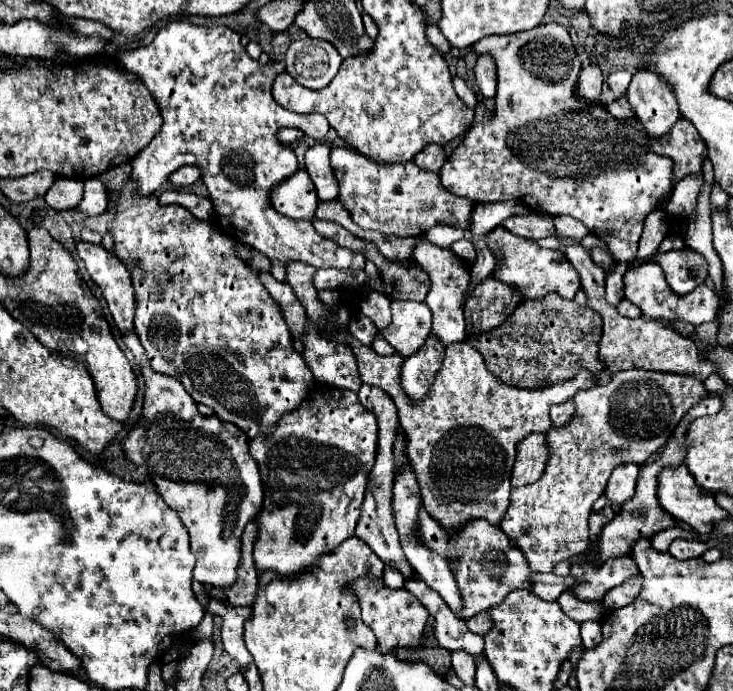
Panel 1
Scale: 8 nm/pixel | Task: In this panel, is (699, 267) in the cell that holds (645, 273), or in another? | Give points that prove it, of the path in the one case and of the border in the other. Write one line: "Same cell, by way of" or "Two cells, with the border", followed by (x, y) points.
Two cells, with the border (653, 261), (662, 267), (666, 282), (674, 294), (685, 295), (692, 293), (694, 288), (704, 283)

